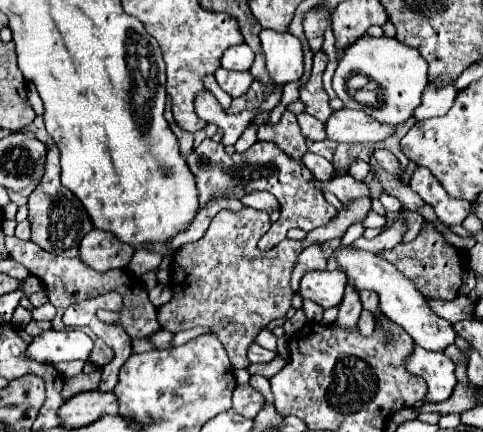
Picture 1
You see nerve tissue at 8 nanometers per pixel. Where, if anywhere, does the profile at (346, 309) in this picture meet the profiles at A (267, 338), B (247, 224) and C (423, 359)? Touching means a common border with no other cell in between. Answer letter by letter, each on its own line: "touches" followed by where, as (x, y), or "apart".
A: apart
B: apart
C: apart

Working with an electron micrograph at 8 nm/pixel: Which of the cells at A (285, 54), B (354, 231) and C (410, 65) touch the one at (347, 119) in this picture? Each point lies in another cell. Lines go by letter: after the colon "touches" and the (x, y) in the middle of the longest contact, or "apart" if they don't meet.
A: apart
B: apart
C: touches (370, 116)

